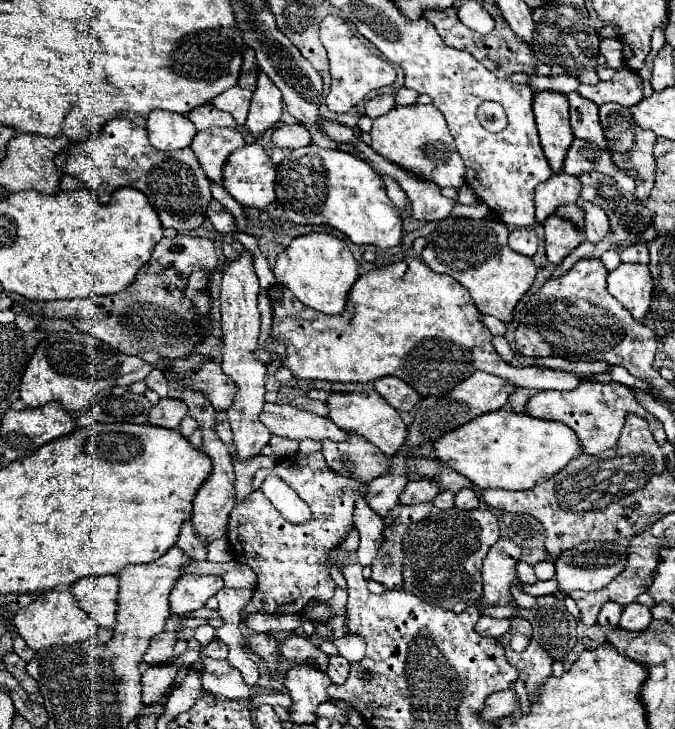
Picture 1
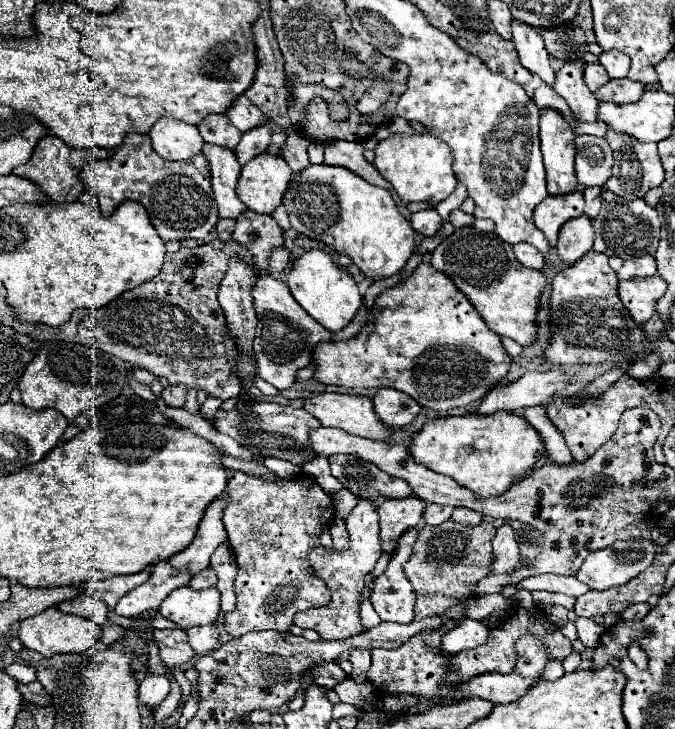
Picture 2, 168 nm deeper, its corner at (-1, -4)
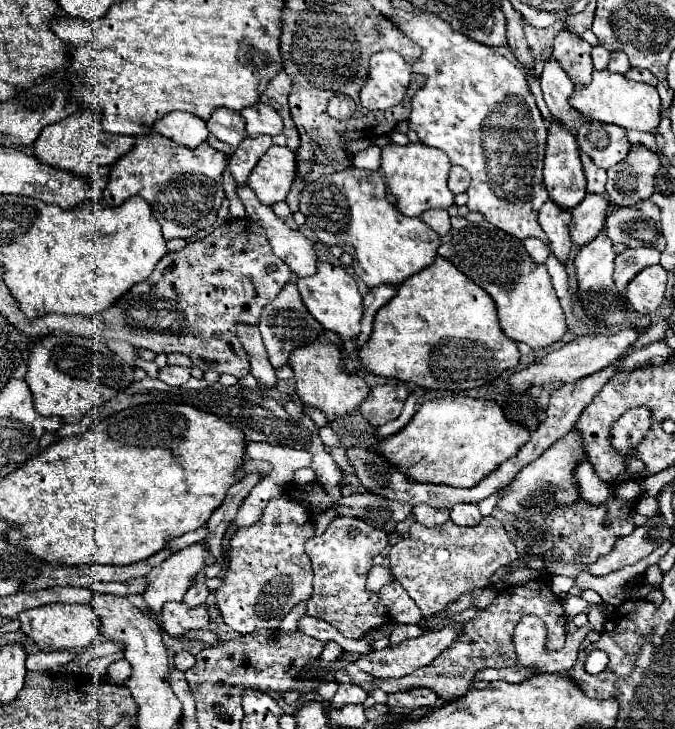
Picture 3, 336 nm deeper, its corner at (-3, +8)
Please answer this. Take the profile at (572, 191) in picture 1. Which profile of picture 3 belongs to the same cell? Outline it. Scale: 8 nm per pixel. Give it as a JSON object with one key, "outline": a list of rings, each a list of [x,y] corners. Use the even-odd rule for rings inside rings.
{"outline":[[[547,200],[543,208],[539,210],[539,224],[549,238],[551,252],[561,264],[567,264],[567,256],[573,246],[571,236],[569,236],[569,222],[571,222],[571,212],[561,210],[551,200]]]}

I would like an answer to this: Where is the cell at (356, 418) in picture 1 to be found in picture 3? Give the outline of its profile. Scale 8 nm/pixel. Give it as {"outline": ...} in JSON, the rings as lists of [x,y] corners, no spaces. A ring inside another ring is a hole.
{"outline":[[[317,336],[307,346],[295,348],[291,352],[289,366],[293,368],[293,374],[295,374],[295,384],[297,384],[299,398],[305,404],[311,404],[311,406],[319,408],[327,416],[327,426],[319,430],[319,436],[321,436],[323,444],[329,447],[340,447],[340,438],[332,429],[332,421],[338,418],[347,418],[355,408],[359,408],[363,396],[369,394],[369,386],[365,384],[363,378],[357,378],[357,376],[345,372],[341,360],[331,350],[339,350],[339,348],[333,342],[329,342],[325,336]],[[309,350],[315,350],[315,352],[309,352]]]}

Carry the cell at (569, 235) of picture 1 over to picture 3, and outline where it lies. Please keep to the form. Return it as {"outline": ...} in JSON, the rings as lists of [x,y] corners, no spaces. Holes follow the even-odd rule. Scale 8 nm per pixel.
{"outline":[[[587,194],[581,204],[571,210],[571,240],[577,246],[593,240],[607,218],[607,198],[603,194]]]}

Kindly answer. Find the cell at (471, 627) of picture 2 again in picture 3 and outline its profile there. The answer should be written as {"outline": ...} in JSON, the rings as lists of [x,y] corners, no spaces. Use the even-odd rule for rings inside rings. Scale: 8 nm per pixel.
{"outline":[[[449,624],[439,632],[423,632],[417,640],[405,640],[395,648],[385,648],[385,650],[375,650],[367,656],[359,656],[359,660],[355,662],[363,672],[377,676],[377,678],[403,678],[411,672],[415,672],[421,666],[431,664],[445,648],[449,648],[449,644],[455,640],[455,634],[459,634],[459,624]]]}

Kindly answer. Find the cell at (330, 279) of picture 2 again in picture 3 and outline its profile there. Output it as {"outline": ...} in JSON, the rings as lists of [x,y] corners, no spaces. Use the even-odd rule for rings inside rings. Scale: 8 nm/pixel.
{"outline":[[[319,262],[319,272],[315,276],[297,280],[297,288],[301,292],[301,300],[309,314],[323,326],[323,330],[335,332],[343,342],[353,340],[361,334],[361,318],[363,318],[363,302],[357,288],[357,282],[343,268],[331,266],[327,262]]]}

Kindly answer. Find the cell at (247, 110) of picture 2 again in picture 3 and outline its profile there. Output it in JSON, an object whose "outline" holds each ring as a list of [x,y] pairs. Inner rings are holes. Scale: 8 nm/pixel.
{"outline":[[[255,104],[255,108],[247,108],[241,112],[241,116],[247,120],[247,136],[277,136],[283,132],[283,120],[281,116],[267,104]]]}

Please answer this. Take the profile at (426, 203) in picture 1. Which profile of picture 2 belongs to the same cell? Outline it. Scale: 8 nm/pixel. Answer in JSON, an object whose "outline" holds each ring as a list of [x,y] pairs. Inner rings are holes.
{"outline":[[[419,210],[411,214],[411,226],[425,236],[433,236],[441,228],[441,216],[437,210]]]}

